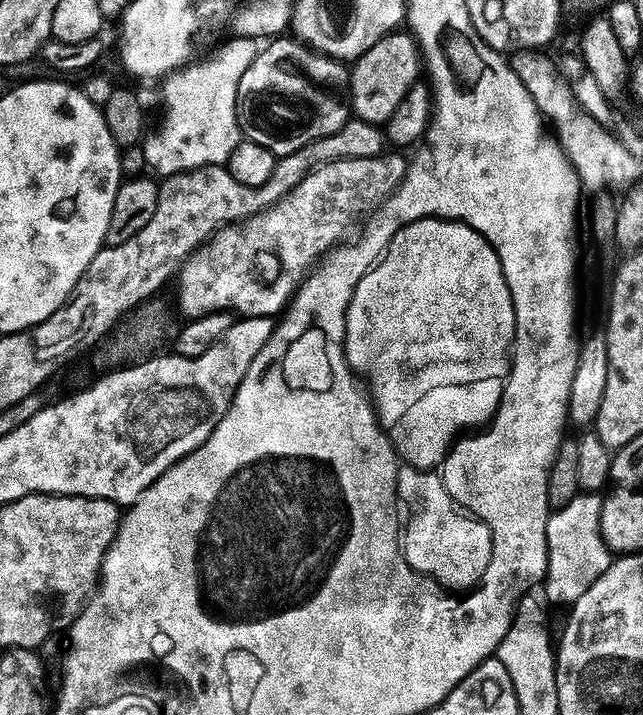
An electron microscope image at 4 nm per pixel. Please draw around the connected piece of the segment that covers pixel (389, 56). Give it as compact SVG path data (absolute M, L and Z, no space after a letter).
M404 30L389 32L351 65L348 90L350 108L355 119L377 126L387 125L390 114L398 110L398 102L418 83L422 76L422 55L416 37Z

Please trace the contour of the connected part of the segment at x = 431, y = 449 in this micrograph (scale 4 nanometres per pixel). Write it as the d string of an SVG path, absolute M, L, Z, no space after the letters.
M502 378L475 379L470 383L436 386L418 398L400 416L389 431L389 439L393 441L397 455L407 465L420 470L435 469L443 463L444 457L460 433L483 427L491 421L496 415L503 392Z

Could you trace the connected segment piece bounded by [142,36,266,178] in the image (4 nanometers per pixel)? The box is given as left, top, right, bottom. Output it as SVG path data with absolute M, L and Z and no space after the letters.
M263 36L239 37L216 58L196 66L185 66L163 81L165 120L160 124L160 133L148 136L142 144L145 165L153 168L151 171L157 177L173 176L211 164L227 165L234 146L242 139L236 117L238 82L242 82L242 74L246 74L250 62L254 62L265 43Z

